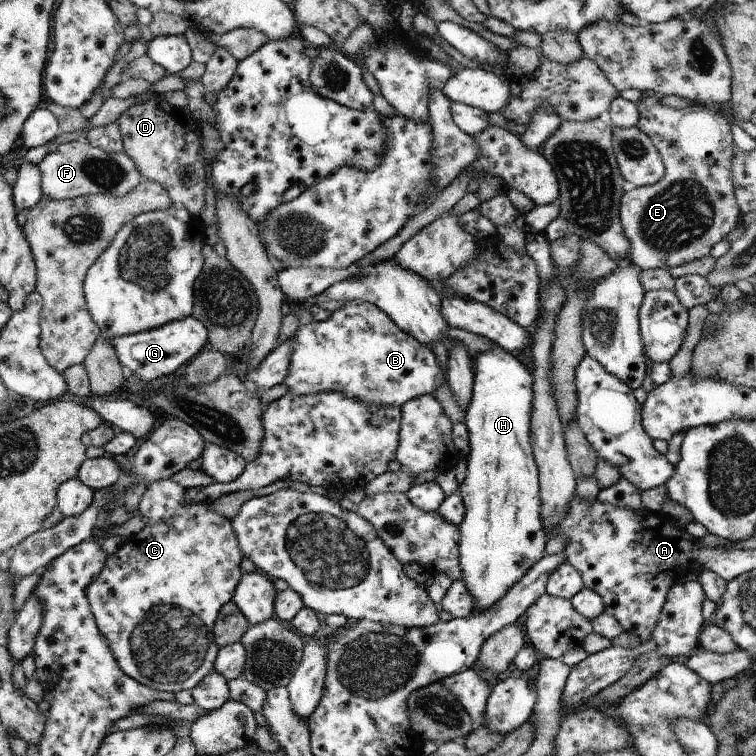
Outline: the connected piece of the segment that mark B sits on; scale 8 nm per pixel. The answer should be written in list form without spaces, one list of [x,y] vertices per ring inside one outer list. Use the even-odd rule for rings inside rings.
[[[344,302],[327,320],[301,325],[293,338],[290,368],[283,380],[288,393],[340,392],[368,406],[401,407],[412,398],[433,394],[447,378],[430,347],[400,330],[370,302]]]

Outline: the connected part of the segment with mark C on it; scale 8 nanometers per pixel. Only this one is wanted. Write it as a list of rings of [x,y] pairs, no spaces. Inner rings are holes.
[[[174,478],[162,479],[154,481],[146,492],[142,494],[142,499],[137,510],[137,514],[146,518],[145,529],[140,530],[135,536],[125,540],[118,550],[109,556],[106,561],[105,569],[98,575],[94,586],[88,588],[88,598],[90,606],[94,606],[94,614],[98,614],[97,626],[102,626],[101,634],[106,634],[106,638],[110,638],[110,646],[114,646],[114,654],[118,654],[118,662],[122,662],[122,670],[126,670],[126,674],[130,678],[137,679],[144,686],[151,689],[159,688],[160,690],[176,693],[179,690],[192,690],[201,684],[214,668],[215,658],[219,651],[219,646],[214,639],[213,629],[216,626],[217,618],[220,616],[220,610],[224,608],[227,602],[230,602],[234,588],[240,584],[240,562],[242,562],[242,554],[238,548],[238,538],[234,536],[232,530],[233,524],[231,520],[226,520],[222,514],[212,512],[210,503],[198,502],[198,504],[186,504],[186,487],[181,483],[177,483]]]

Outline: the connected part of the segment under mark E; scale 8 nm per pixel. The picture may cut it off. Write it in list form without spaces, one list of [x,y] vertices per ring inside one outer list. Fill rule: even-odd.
[[[643,92],[642,99],[636,102],[639,110],[637,127],[650,137],[661,154],[665,175],[656,184],[628,188],[620,206],[622,230],[630,242],[628,259],[644,270],[682,266],[710,255],[714,244],[728,236],[740,224],[742,216],[732,182],[732,158],[736,146],[731,122],[705,106],[692,105],[678,110],[664,106],[661,100],[662,96],[657,92]]]

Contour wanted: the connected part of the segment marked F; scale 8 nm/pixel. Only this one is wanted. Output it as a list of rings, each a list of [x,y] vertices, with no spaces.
[[[79,141],[58,145],[54,152],[38,163],[38,168],[42,172],[43,194],[54,199],[73,199],[99,192],[122,198],[137,189],[143,181],[137,164],[126,152],[109,152]]]

